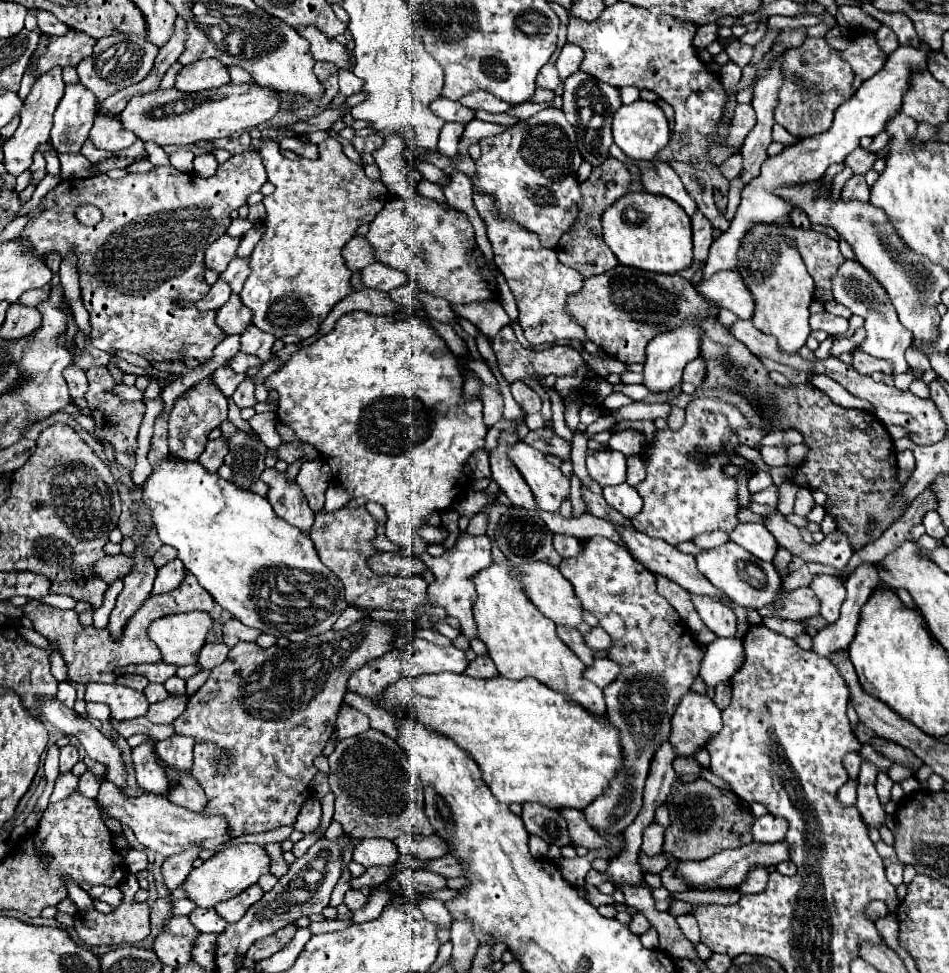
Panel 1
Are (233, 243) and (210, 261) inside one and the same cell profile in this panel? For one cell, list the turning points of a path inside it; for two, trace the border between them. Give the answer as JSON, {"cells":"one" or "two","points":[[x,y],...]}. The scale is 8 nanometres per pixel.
{"cells":"one","points":[[209,256]]}

